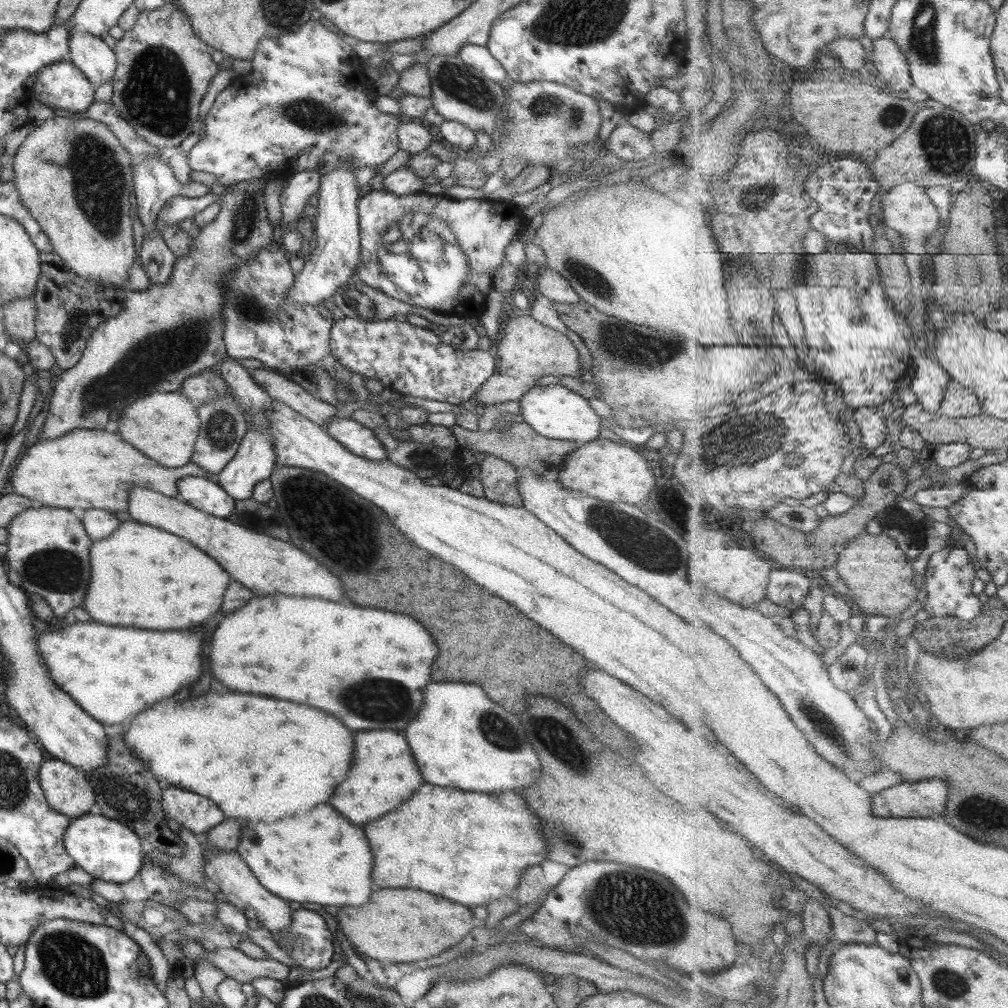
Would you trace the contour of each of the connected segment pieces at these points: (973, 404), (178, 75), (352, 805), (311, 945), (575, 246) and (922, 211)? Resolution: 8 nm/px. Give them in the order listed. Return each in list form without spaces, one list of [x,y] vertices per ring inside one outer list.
[[[959,382],[952,384],[945,393],[940,411],[943,415],[952,417],[972,417],[983,412],[979,398]]]
[[[165,2],[153,12],[140,12],[131,30],[123,31],[112,48],[116,68],[110,103],[133,132],[155,149],[179,146],[196,130],[199,102],[219,71],[211,59],[212,51],[195,35],[177,4]]]
[[[357,732],[351,774],[335,790],[327,804],[333,806],[351,824],[367,824],[393,810],[397,804],[406,802],[422,783],[417,764],[413,764],[410,748],[399,732]]]
[[[303,908],[292,912],[292,921],[282,933],[272,934],[277,946],[297,967],[306,970],[329,966],[334,953],[333,938],[321,915]]]
[[[636,170],[631,181],[596,187],[570,204],[564,204],[562,199],[553,201],[535,236],[545,257],[545,268],[561,275],[581,301],[607,316],[657,332],[675,332],[693,342],[701,340],[713,346],[739,344],[741,338],[733,332],[729,316],[723,252],[713,240],[715,236],[705,214],[683,214],[663,193],[641,186],[643,180],[644,174]]]
[[[907,182],[894,186],[881,196],[883,224],[900,234],[907,253],[922,256],[925,254],[924,242],[939,230],[937,206],[929,200],[925,189],[926,187],[921,185]]]

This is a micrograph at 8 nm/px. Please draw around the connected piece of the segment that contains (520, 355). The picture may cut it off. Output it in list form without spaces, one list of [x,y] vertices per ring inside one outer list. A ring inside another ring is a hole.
[[[516,311],[502,323],[503,336],[496,344],[492,375],[476,390],[481,406],[517,402],[541,376],[580,376],[577,350],[564,334],[533,320],[527,311]]]

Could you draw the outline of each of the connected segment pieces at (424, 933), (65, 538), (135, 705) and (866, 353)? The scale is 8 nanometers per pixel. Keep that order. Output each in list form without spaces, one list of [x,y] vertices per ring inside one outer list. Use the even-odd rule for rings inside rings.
[[[385,888],[385,890],[377,890],[371,894],[369,902],[365,906],[359,908],[343,908],[338,920],[338,926],[341,924],[342,934],[347,936],[347,940],[365,956],[373,958],[373,960],[387,960],[387,962],[415,962],[415,960],[425,960],[431,956],[441,954],[443,950],[451,948],[453,944],[457,944],[476,922],[471,910],[459,906],[459,904],[451,904],[443,898],[431,896],[427,892],[419,892],[413,888]]]
[[[29,508],[17,514],[7,530],[7,552],[2,558],[4,567],[15,570],[20,578],[19,587],[25,593],[41,596],[55,617],[63,620],[71,608],[81,606],[89,582],[89,546],[91,540],[83,524],[63,508]],[[69,570],[69,580],[67,580]],[[85,578],[85,582],[83,582]]]
[[[76,622],[37,634],[36,647],[49,678],[93,720],[110,725],[126,724],[137,712],[195,684],[203,672],[203,640],[201,630],[155,632]]]
[[[831,239],[826,240],[826,251],[802,258],[798,266],[801,266],[800,282],[807,286],[815,286],[815,290],[805,290],[805,302],[801,298],[801,292],[792,292],[797,296],[799,310],[803,316],[803,324],[807,328],[807,350],[813,346],[815,358],[821,362],[821,372],[827,374],[831,382],[841,384],[845,400],[851,404],[852,409],[857,410],[865,406],[881,406],[885,402],[893,402],[896,398],[895,388],[897,382],[905,375],[912,373],[914,366],[911,349],[915,346],[913,328],[907,324],[902,312],[897,312],[891,299],[881,282],[881,270],[879,270],[876,254],[851,249]]]

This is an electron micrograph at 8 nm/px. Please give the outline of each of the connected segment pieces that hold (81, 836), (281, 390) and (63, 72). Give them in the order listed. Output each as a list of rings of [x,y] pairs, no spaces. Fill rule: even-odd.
[[[85,814],[83,816],[71,818],[62,838],[64,849],[73,859],[75,867],[81,868],[81,870],[90,874],[93,879],[116,885],[127,882],[138,874],[144,857],[143,854],[141,854],[139,842],[140,838],[124,824],[117,822],[117,820],[111,820],[104,816],[94,814]]]
[[[269,369],[249,371],[251,378],[272,399],[293,409],[317,426],[324,427],[336,416],[336,408],[305,392],[301,386],[287,380],[283,375]]]
[[[59,61],[42,67],[33,77],[35,99],[49,106],[71,112],[84,111],[93,101],[93,86],[71,63]]]

